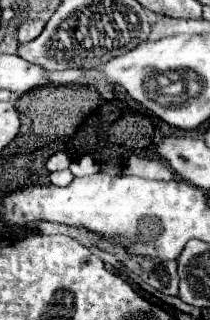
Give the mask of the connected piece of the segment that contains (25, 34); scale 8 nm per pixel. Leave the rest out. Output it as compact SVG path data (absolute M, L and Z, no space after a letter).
M40 19L24 21L24 23L20 25L20 29L18 29L18 39L20 39L20 43L26 43L26 41L36 39L36 37L42 33L44 25L46 25L46 23L44 23L44 21L40 21Z

